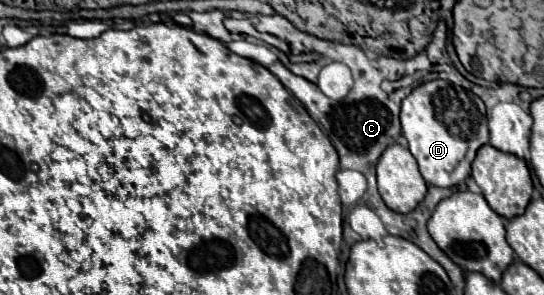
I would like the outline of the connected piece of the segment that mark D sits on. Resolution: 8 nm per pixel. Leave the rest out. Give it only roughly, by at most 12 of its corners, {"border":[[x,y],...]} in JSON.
{"border":[[447,80],[401,104],[429,186],[453,188],[489,142],[483,100]]}

